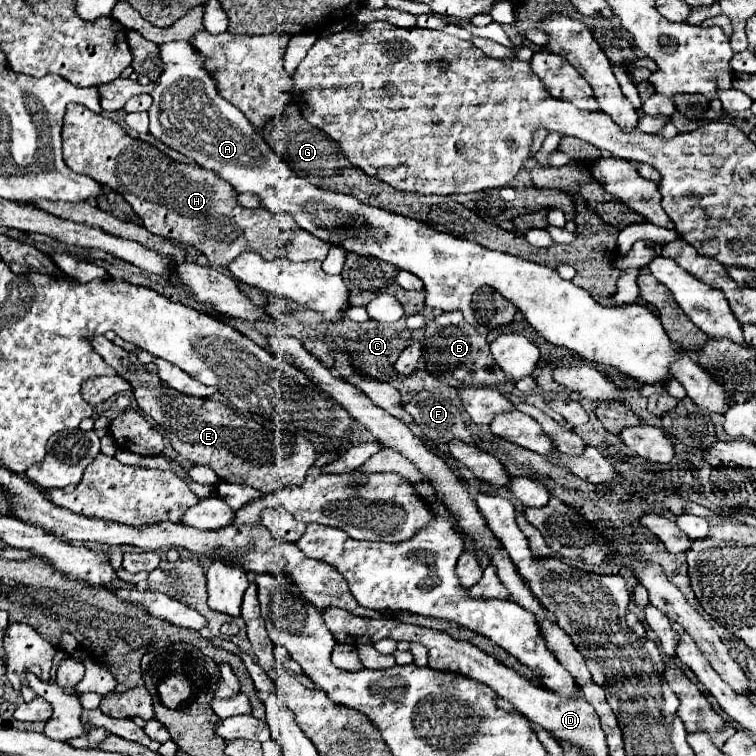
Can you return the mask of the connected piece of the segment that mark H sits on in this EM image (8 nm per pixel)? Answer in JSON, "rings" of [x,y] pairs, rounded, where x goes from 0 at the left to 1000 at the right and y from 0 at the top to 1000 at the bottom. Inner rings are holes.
{"rings":[[[107,138],[89,140],[83,209],[102,230],[115,230],[157,254],[197,307],[255,323],[276,341],[279,352],[303,352],[321,333],[340,333],[348,344],[382,341],[385,347],[427,344],[433,339],[433,320],[396,302],[388,286],[316,272],[311,251],[279,225],[229,214],[205,193],[173,183],[147,156],[126,151]]]}

